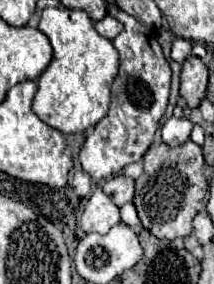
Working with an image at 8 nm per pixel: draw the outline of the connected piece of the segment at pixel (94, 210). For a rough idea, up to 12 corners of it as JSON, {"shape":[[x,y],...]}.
{"shape":[[97,187],[81,215],[85,233],[105,235],[119,207]]}

